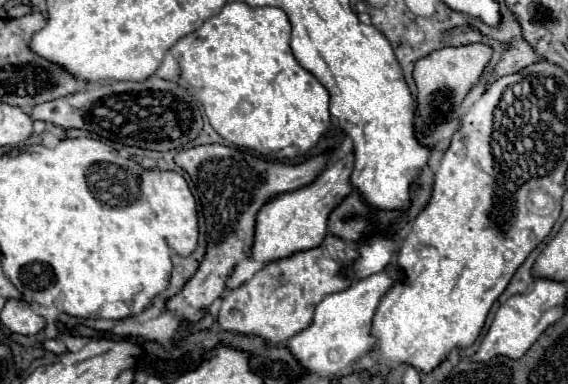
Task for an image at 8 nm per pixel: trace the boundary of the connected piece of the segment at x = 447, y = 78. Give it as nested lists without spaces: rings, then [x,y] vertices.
[[[468,43],[458,47],[444,47],[422,57],[414,65],[414,83],[418,89],[414,109],[414,137],[420,145],[436,149],[438,143],[448,149],[452,135],[460,129],[458,107],[470,89],[480,81],[486,65],[492,59],[492,47],[486,43]]]

